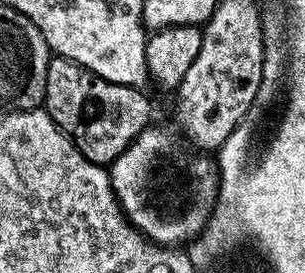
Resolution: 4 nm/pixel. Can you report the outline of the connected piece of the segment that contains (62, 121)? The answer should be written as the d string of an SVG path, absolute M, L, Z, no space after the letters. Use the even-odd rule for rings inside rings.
M57 56L51 57L48 64L48 76L46 77L46 101L44 103L44 109L46 113L52 116L52 120L57 126L64 131L74 142L74 147L83 154L88 160L92 160L97 166L109 167L110 163L114 162L126 149L137 143L138 138L142 134L143 130L147 129L151 125L150 122L150 102L142 95L143 91L136 86L125 86L124 84L112 84L108 80L104 80L100 76L93 74L88 68L84 68L80 64L76 64L72 60L67 58L59 58Z

